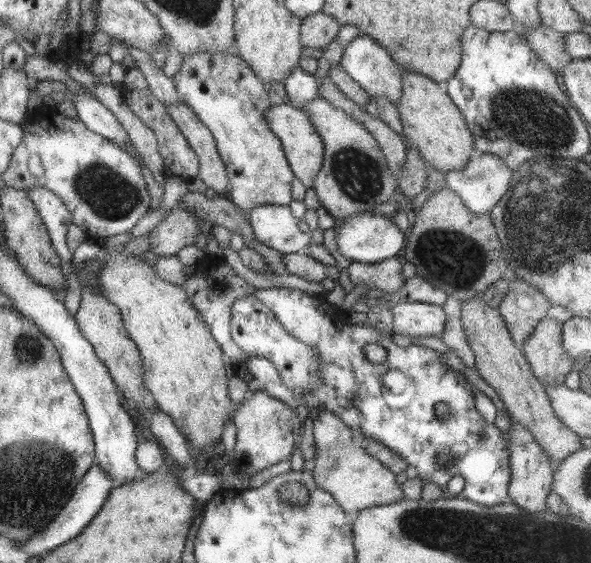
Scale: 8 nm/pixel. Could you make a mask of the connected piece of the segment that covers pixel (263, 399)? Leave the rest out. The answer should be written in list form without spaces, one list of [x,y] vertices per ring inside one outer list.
[[[248,391],[231,417],[236,428],[233,460],[243,462],[235,464],[233,474],[252,475],[274,463],[289,459],[295,436],[302,431],[295,410],[263,391]]]

